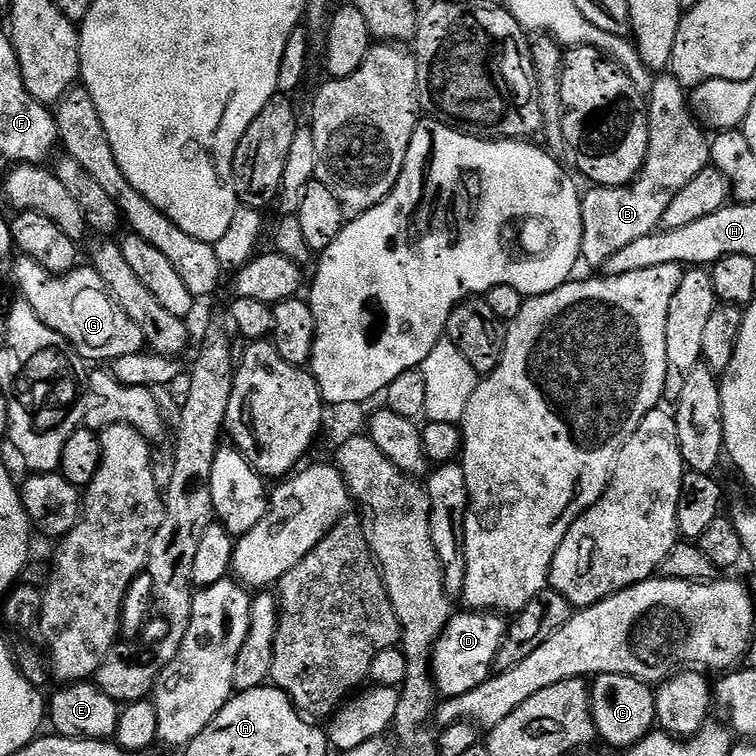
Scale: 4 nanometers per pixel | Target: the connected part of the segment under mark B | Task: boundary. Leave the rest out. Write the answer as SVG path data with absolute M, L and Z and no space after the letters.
M660 74L653 79L647 106L650 142L646 162L636 175L636 179L630 184L623 184L617 188L592 186L589 187L589 192L583 193L580 205L582 206L582 260L585 265L588 263L603 266L629 242L646 238L646 234L657 231L664 223L666 208L670 206L670 202L674 202L674 194L678 194L682 186L694 182L694 178L698 178L698 174L702 174L702 170L709 167L712 158L709 137L705 129L696 123L696 117L692 115L689 93L671 74Z

